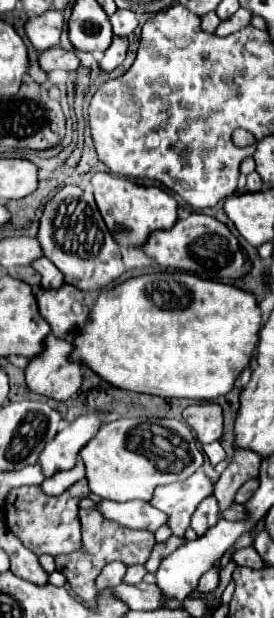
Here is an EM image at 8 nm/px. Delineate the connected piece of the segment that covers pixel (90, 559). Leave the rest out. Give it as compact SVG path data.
M80 509L80 525L82 525L82 545L70 555L54 557L56 561L56 571L60 571L70 589L82 599L82 601L92 601L96 597L96 577L104 569L104 565L112 561L122 561L128 567L136 563L146 563L152 547L154 547L154 533L146 529L126 529L114 521L104 519L98 511L94 509Z

